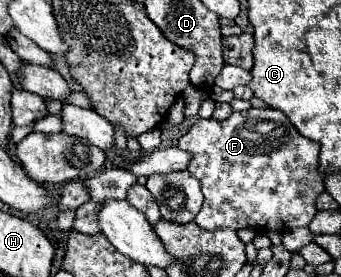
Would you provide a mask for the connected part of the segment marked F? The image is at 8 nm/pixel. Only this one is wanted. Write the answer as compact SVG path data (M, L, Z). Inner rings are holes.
M252 108L226 120L198 120L180 138L178 148L192 154L188 172L202 184L204 206L194 218L206 230L260 228L286 232L308 226L316 216L316 198L324 192L318 170L320 146L304 138L284 112Z

